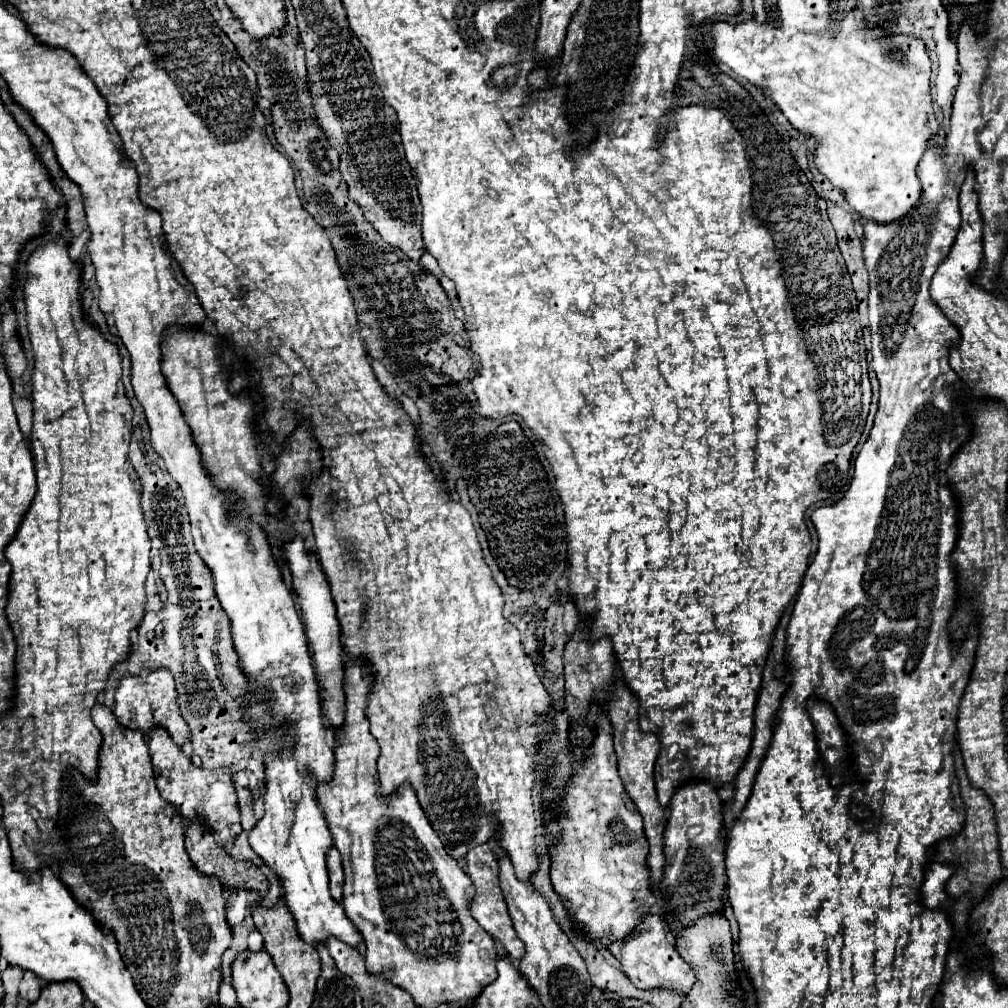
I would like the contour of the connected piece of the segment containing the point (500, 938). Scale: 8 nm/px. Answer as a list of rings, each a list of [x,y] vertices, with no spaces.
[[[482,843],[482,847],[476,847],[472,849],[468,855],[466,855],[466,873],[468,877],[472,879],[474,887],[476,887],[476,897],[470,905],[470,913],[472,917],[480,923],[480,927],[484,931],[488,931],[498,943],[502,943],[504,951],[510,955],[512,961],[520,961],[522,955],[524,955],[524,943],[518,939],[514,927],[512,927],[512,919],[508,915],[508,907],[504,903],[504,895],[502,895],[502,889],[500,889],[500,877],[498,877],[498,859],[494,855],[494,851],[490,849],[488,843]]]

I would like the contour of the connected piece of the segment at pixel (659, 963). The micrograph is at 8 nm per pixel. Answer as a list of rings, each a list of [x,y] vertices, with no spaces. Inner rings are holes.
[[[646,915],[644,921],[636,927],[636,933],[630,935],[630,939],[624,939],[620,943],[614,943],[610,947],[610,953],[620,961],[624,973],[628,979],[642,991],[646,989],[672,989],[678,991],[678,995],[688,995],[692,989],[696,975],[692,967],[678,955],[676,947],[668,943],[666,939],[666,923],[658,915]]]

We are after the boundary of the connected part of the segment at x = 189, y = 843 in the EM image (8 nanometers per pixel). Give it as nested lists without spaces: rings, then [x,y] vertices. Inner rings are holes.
[[[194,825],[192,827],[186,827],[186,851],[194,863],[194,867],[202,873],[202,875],[208,875],[208,877],[218,877],[218,881],[224,885],[224,887],[230,887],[230,889],[246,889],[246,891],[256,891],[260,893],[262,897],[268,895],[268,883],[266,883],[266,877],[262,875],[262,871],[252,865],[252,863],[240,863],[240,861],[234,861],[226,849],[220,849],[212,837],[210,831],[204,831],[204,827],[200,825]]]

